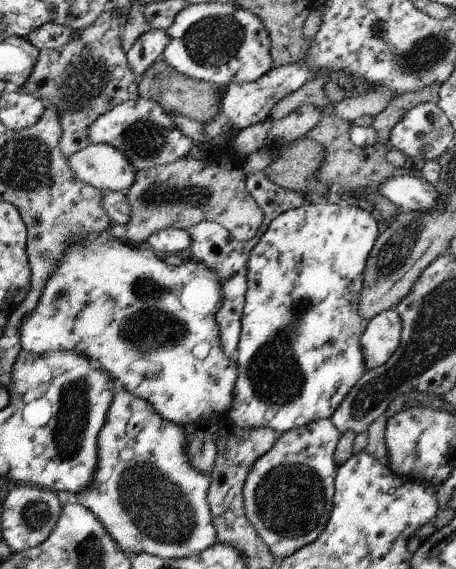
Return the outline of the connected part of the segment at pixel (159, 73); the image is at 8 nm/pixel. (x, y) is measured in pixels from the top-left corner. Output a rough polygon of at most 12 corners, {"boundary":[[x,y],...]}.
{"boundary":[[159,58],[140,96],[201,123],[218,114],[223,86],[183,75]]}

